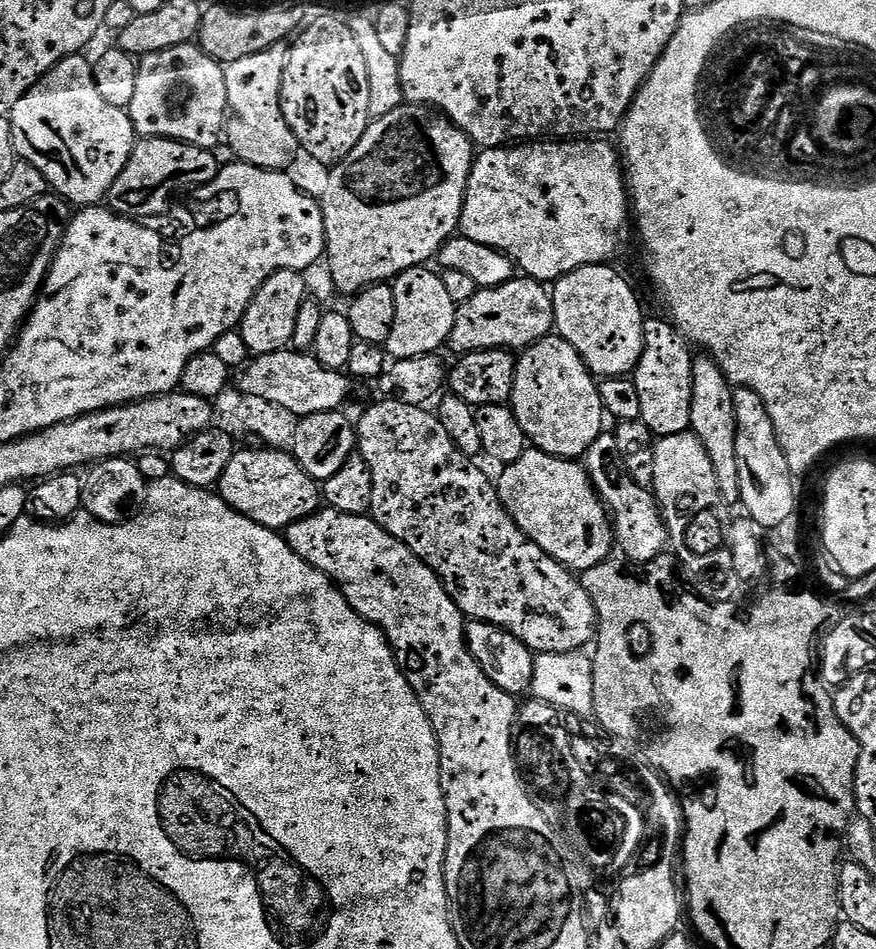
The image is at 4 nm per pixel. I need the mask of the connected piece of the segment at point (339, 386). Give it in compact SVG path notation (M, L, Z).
M285 350L266 352L249 359L235 377L235 387L264 398L277 406L285 407L297 417L323 412L339 412L345 406L348 395L352 392L353 381L344 372L335 372L316 361L315 355L304 350Z

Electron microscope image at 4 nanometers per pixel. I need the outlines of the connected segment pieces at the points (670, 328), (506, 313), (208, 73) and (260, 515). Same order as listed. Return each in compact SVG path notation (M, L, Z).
M645 319L644 349L634 373L638 386L638 398L642 401L640 419L656 438L682 434L692 427L694 352L688 349L690 344L683 331L677 328L675 323L665 320Z
M517 276L494 288L477 289L473 298L457 307L449 350L461 356L483 350L523 350L555 331L555 306L543 281Z
M191 42L141 56L136 69L138 70L138 90L134 90L134 102L130 102L126 111L132 119L133 126L136 127L137 137L157 136L209 150L221 143L226 132L226 117L229 115L224 77L225 65L207 56L201 48Z
M259 446L237 450L222 474L218 495L234 510L267 528L286 530L295 520L312 516L322 504L322 488L302 470L291 451Z

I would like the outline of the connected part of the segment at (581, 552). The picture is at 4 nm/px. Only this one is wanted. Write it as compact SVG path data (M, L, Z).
M527 450L502 472L498 491L504 509L535 544L550 554L550 558L573 573L582 574L613 555L614 525L583 463L539 450Z

